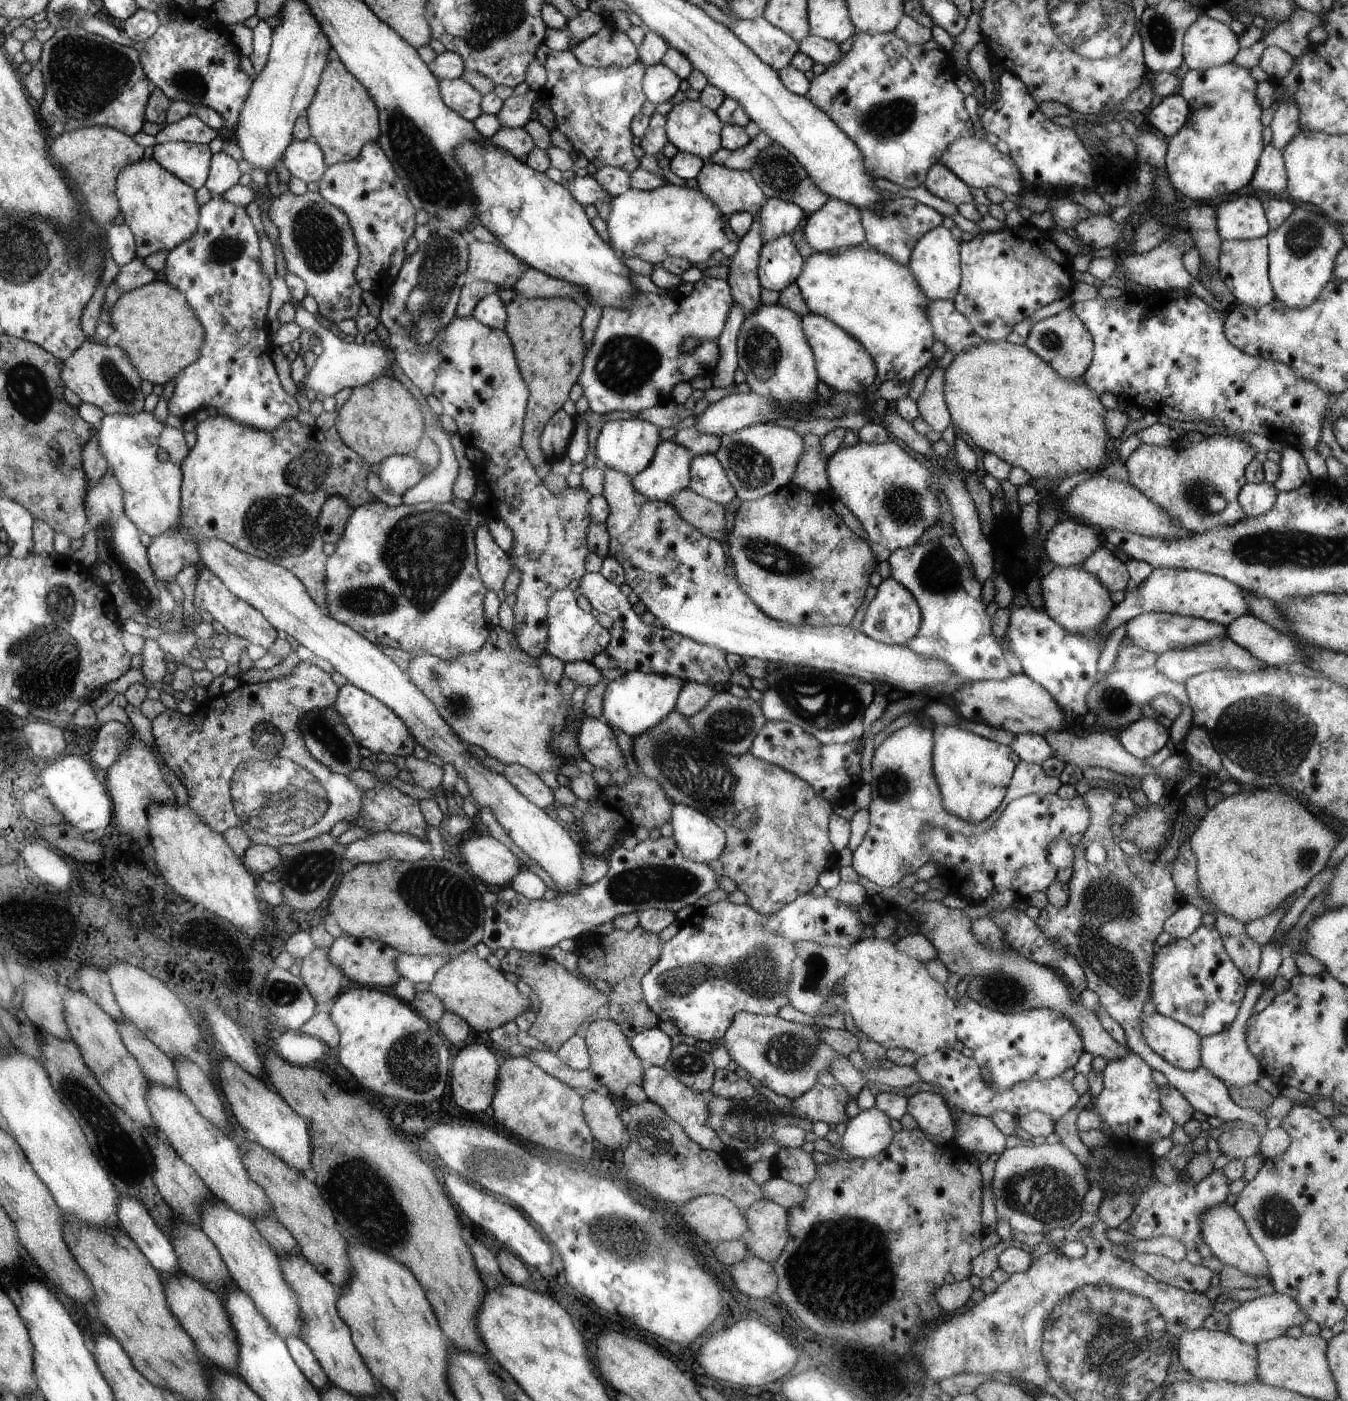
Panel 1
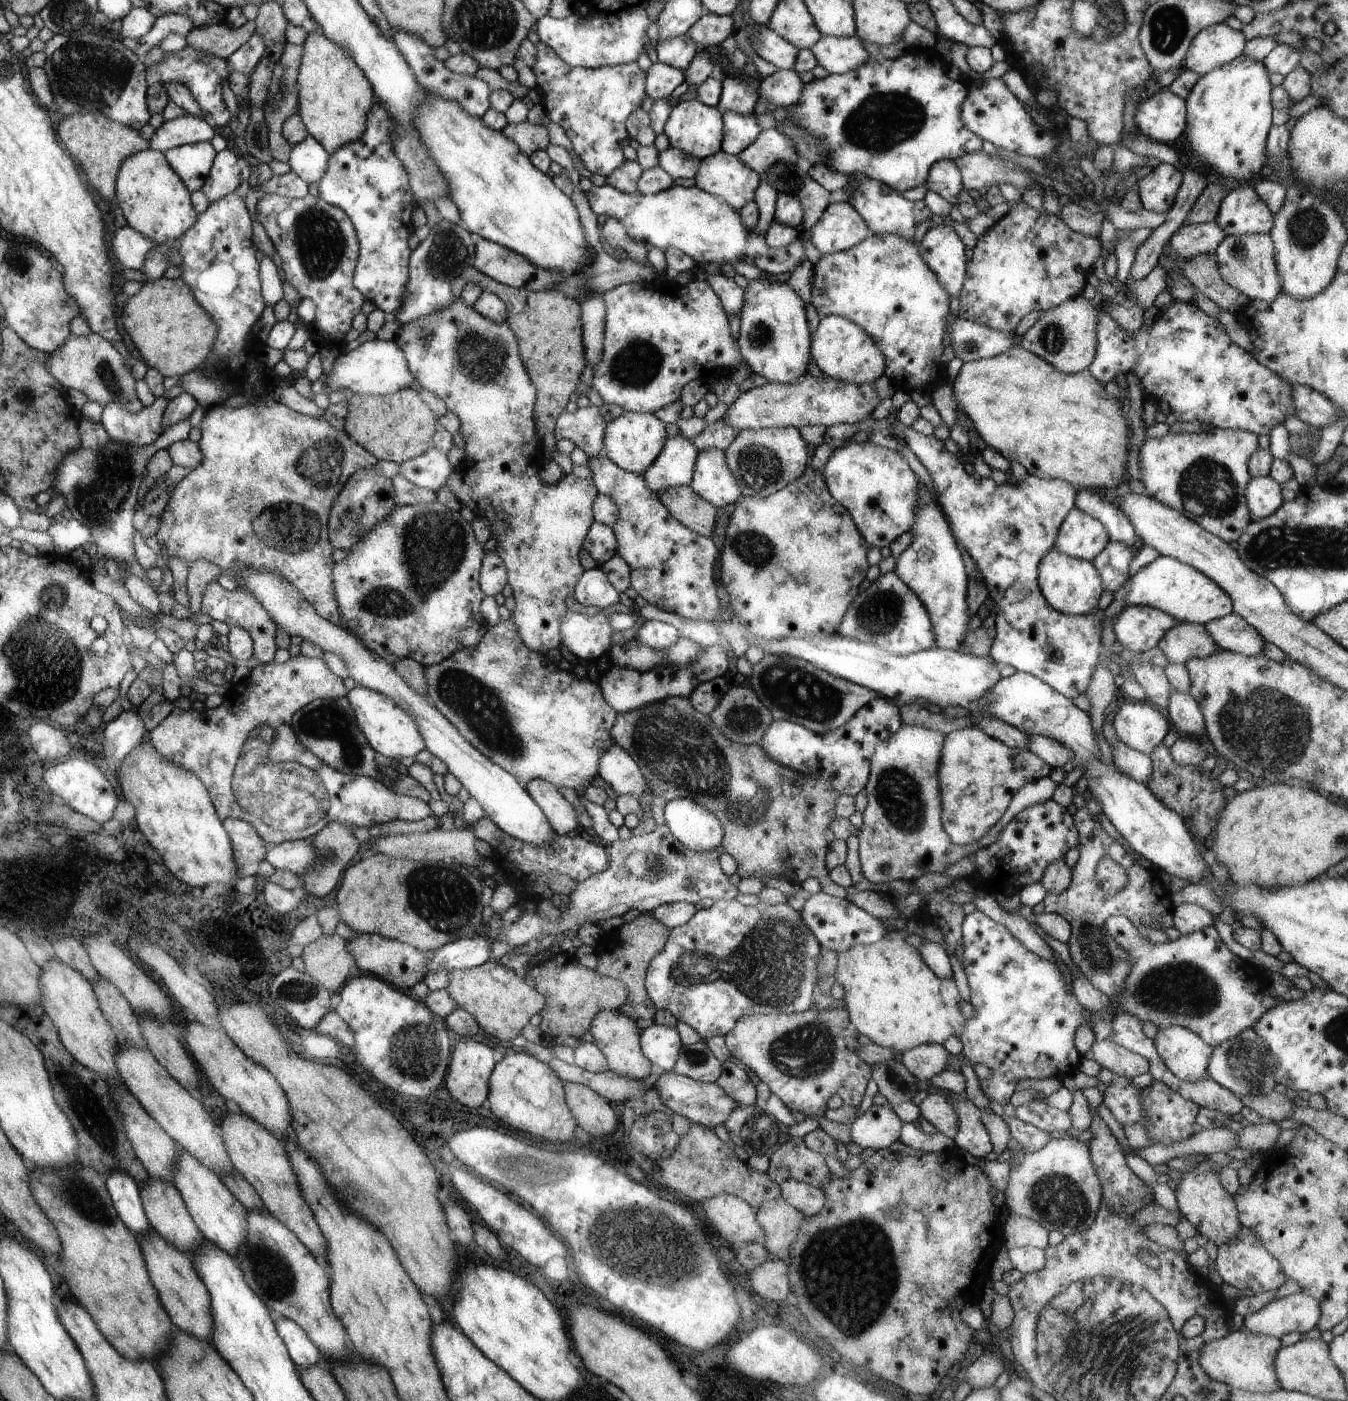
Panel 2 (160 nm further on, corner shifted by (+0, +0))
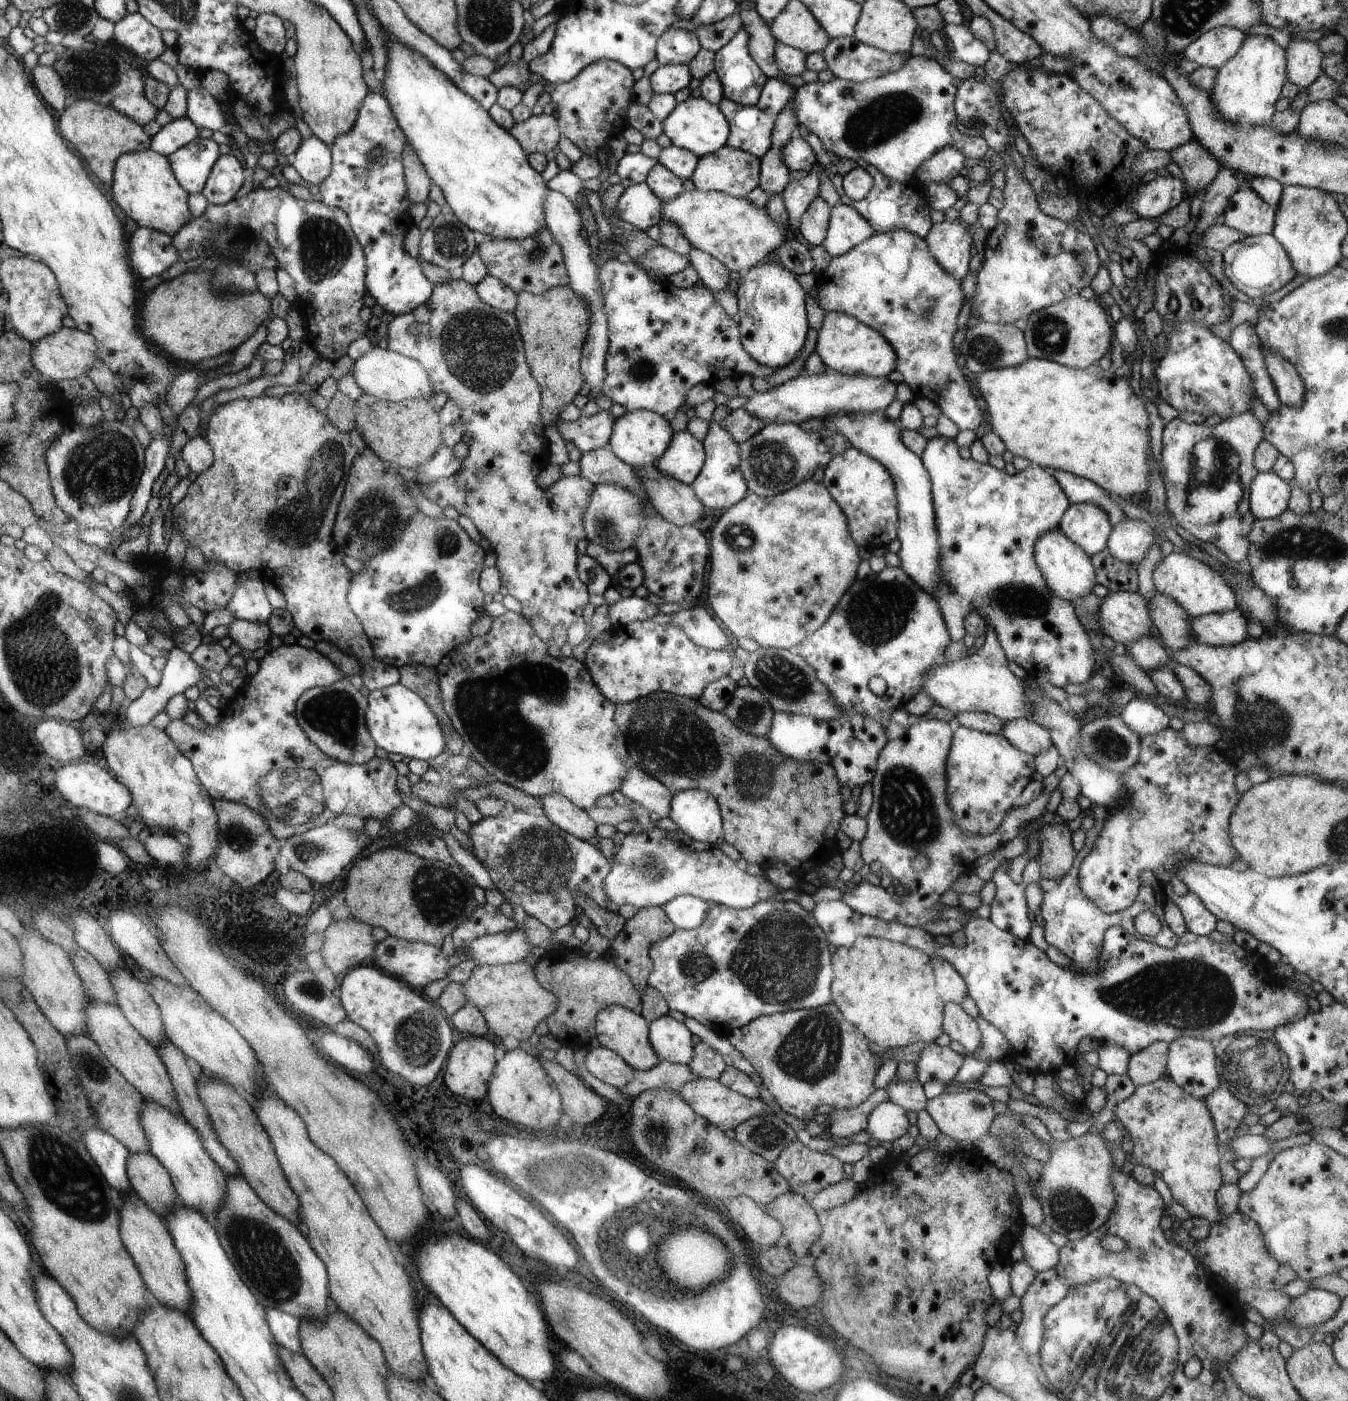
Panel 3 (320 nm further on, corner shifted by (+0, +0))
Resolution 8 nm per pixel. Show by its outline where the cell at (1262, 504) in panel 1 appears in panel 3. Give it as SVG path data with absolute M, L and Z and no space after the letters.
M1272 470L1258 472L1248 490L1249 510L1255 519L1274 519L1288 509L1290 486Z

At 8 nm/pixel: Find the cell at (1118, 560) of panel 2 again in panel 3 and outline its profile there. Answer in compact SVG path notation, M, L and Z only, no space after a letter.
M1124 516L1116 526L1112 526L1109 534L1107 548L1110 556L1128 565L1141 561L1154 540L1154 531L1146 520Z

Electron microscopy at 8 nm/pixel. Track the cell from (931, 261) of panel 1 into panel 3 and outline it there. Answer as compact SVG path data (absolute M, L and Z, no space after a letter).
M963 221L932 224L925 240L930 254L942 268L955 278L966 278L974 245L970 225Z

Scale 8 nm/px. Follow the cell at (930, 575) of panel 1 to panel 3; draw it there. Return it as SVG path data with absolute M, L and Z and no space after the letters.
M885 410L880 412L870 412L870 414L836 414L832 418L826 418L824 425L827 430L840 432L846 436L850 446L856 450L862 450L864 454L872 456L878 460L882 466L892 474L894 486L899 503L898 532L897 539L902 545L897 553L902 560L901 568L904 572L920 586L926 590L934 600L934 584L940 578L940 542L938 542L938 526L936 526L936 510L931 494L931 481L924 468L922 460L904 446L900 438L898 422L890 420L886 416Z

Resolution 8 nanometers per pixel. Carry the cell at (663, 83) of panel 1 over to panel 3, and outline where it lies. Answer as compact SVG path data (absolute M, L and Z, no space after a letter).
M660 65L650 76L652 90L656 94L672 94L687 88L692 82L690 67L682 65Z

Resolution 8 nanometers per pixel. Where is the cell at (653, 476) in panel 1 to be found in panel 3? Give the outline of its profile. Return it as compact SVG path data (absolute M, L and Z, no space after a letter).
M688 431L678 432L655 467L662 474L691 486L702 473L706 457L700 439L694 438Z

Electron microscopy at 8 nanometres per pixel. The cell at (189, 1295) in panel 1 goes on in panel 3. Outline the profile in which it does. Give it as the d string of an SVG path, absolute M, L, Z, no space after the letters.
M133 1190L120 1196L120 1200L119 1233L122 1235L123 1245L127 1247L127 1251L139 1267L152 1300L162 1302L189 1315L192 1291L191 1285L187 1282L186 1264L183 1262L179 1249L175 1246L166 1222Z

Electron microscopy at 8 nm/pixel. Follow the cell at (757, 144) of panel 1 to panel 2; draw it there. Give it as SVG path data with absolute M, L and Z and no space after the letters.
M774 128L762 130L750 146L738 152L738 158L758 175L766 172L772 164L794 164L801 160L796 144Z

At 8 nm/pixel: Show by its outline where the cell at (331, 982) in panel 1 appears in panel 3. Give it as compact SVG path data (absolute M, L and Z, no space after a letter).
M352 916L346 920L333 920L324 935L321 951L325 966L338 979L357 966L373 965L376 942L368 923Z

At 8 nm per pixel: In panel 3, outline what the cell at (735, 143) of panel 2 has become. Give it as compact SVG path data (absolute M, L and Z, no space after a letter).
M722 98L717 106L730 123L727 146L762 159L771 148L776 117L766 114L757 105L742 106L728 98Z

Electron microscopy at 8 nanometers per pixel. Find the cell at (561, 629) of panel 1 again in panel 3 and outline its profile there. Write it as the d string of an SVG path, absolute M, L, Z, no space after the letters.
M621 598L608 605L608 618L612 626L626 625L635 621L647 621L658 613L658 608L646 598Z

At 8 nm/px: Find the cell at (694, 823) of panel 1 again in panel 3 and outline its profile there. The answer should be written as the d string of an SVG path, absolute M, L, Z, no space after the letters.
M686 790L672 798L670 820L675 828L692 838L712 846L723 837L723 816L719 802L706 790Z

